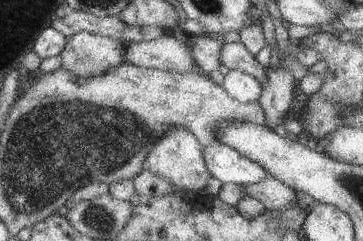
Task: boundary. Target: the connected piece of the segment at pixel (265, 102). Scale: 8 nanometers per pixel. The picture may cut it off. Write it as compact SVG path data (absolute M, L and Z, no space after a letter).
M284 65L265 68L265 81L257 100L264 111L265 127L272 129L281 124L281 118L288 112L290 100L296 93L296 78Z

